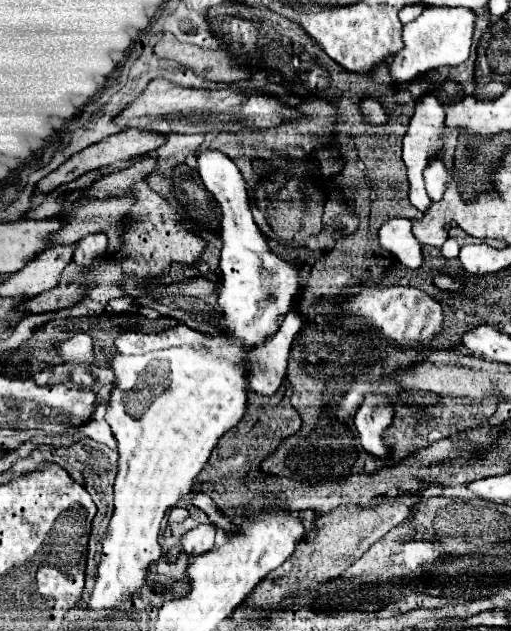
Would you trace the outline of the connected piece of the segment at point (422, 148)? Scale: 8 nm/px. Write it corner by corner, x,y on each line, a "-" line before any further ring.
424,95
420,97
420,101
416,101
416,113
412,115
410,123
408,123
408,131
404,135
404,143
402,143
402,159
406,163
406,171
408,171
408,181
410,181
410,191
408,197
412,201
414,207
418,207
420,211
426,211
426,207
430,205
430,197
426,195
424,189
424,179
422,179
422,171
428,165
428,157
434,155
440,149
440,133
442,133
442,125
444,125
444,109
440,107
438,99
434,95

